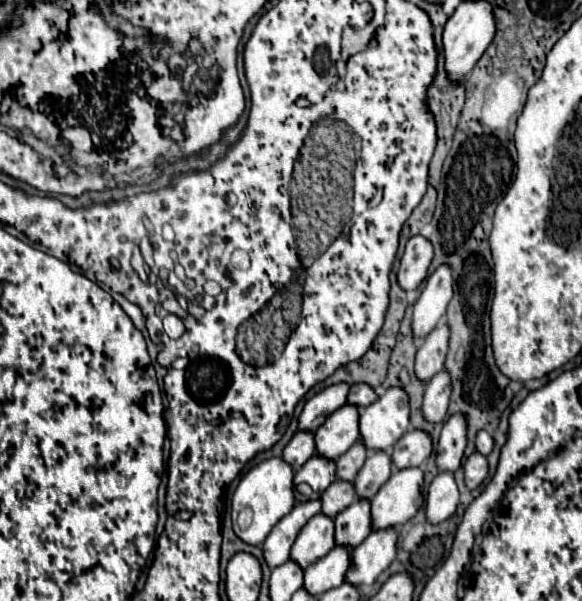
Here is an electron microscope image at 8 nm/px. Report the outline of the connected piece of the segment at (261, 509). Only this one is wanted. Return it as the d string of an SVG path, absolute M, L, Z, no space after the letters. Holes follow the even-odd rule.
M283 458L263 460L261 464L251 468L241 478L241 482L233 494L233 530L243 542L253 544L253 546L261 546L263 540L267 538L267 534L273 530L273 526L285 514L289 514L293 504L295 502L293 502L293 470L291 470L291 466L287 462L283 462ZM243 508L251 508L251 512L253 512L253 520L247 528L241 528L237 524L237 516Z

